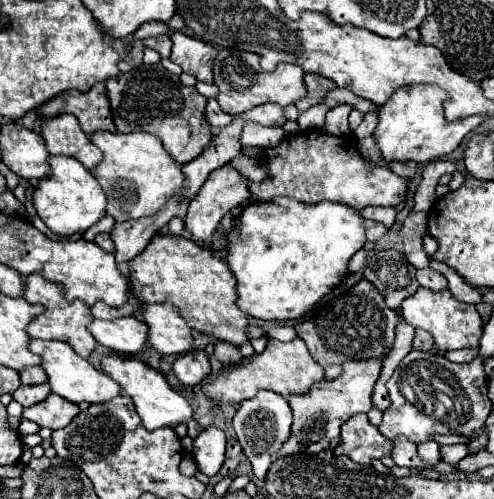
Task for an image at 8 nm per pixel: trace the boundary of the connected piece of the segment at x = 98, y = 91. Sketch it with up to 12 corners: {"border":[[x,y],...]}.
{"border":[[105,83],[49,99],[41,117],[73,113],[81,129],[115,131]]}

